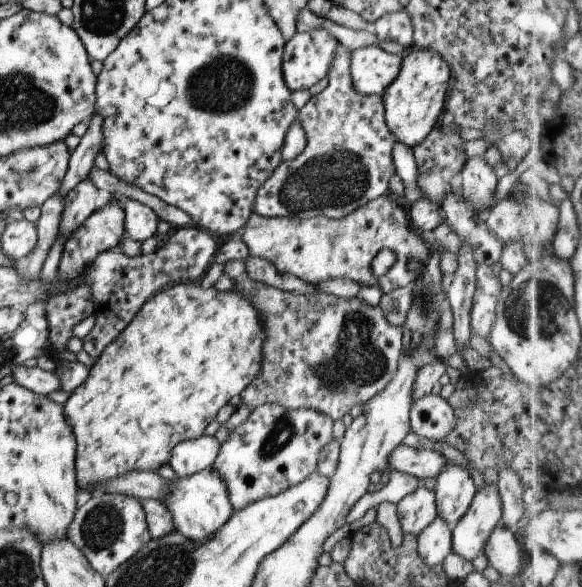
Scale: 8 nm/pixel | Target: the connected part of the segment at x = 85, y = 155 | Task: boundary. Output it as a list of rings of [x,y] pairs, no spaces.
[[[92,115],[88,119],[87,130],[84,135],[81,136],[77,146],[70,152],[67,172],[65,172],[61,179],[61,184],[57,190],[57,196],[63,198],[69,190],[73,190],[81,180],[85,180],[93,160],[95,160],[95,154],[101,150],[101,140],[103,140],[103,132],[101,132],[101,124],[103,124],[103,118]]]

